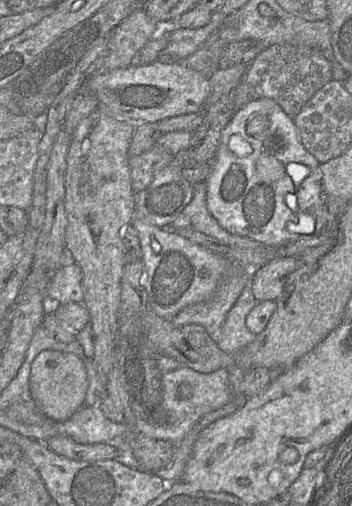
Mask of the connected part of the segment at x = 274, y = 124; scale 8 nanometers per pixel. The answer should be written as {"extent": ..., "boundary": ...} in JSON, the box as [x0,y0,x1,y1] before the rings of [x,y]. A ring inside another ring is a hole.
{"extent":[206,98,336,246],"boundary":[[[262,98],[250,101],[236,109],[221,132],[218,148],[212,159],[212,172],[206,179],[207,208],[218,223],[228,232],[255,241],[278,246],[307,235],[311,216],[314,218],[314,234],[319,234],[329,221],[329,229],[336,227],[335,216],[329,213],[326,193],[322,185],[320,162],[301,143],[293,118],[288,116],[275,101]],[[263,114],[269,118],[268,127],[258,135],[248,135],[248,120]],[[261,155],[269,155],[285,165],[285,175],[273,182],[265,182],[256,171],[256,162]]]}

